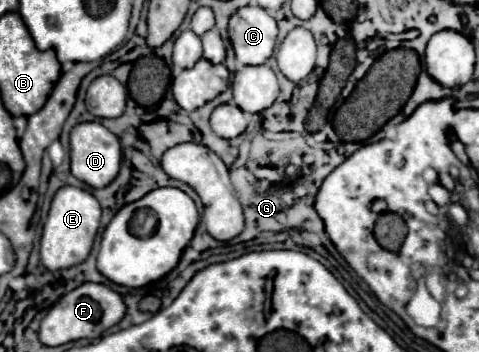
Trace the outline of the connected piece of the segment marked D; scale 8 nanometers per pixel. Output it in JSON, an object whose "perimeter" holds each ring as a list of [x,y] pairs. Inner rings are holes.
{"perimeter":[[[83,122],[71,130],[71,172],[91,188],[105,188],[119,174],[121,146],[115,134],[111,134],[99,122]]]}

